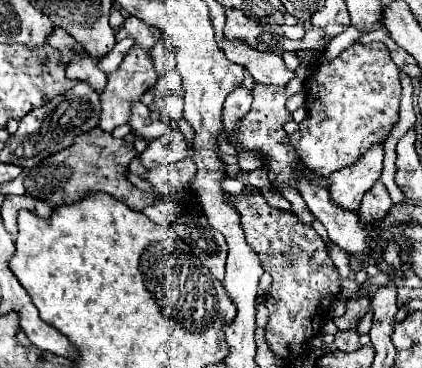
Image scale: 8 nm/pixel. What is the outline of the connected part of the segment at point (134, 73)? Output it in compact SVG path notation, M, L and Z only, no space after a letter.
M131 46L131 50L125 54L123 62L119 64L119 68L107 76L107 86L101 92L99 128L105 130L105 132L113 132L115 126L127 124L129 122L129 114L131 114L131 104L141 100L141 96L149 88L153 88L155 82L157 82L157 70L155 70L153 56L145 54L145 50L141 50L141 46Z

